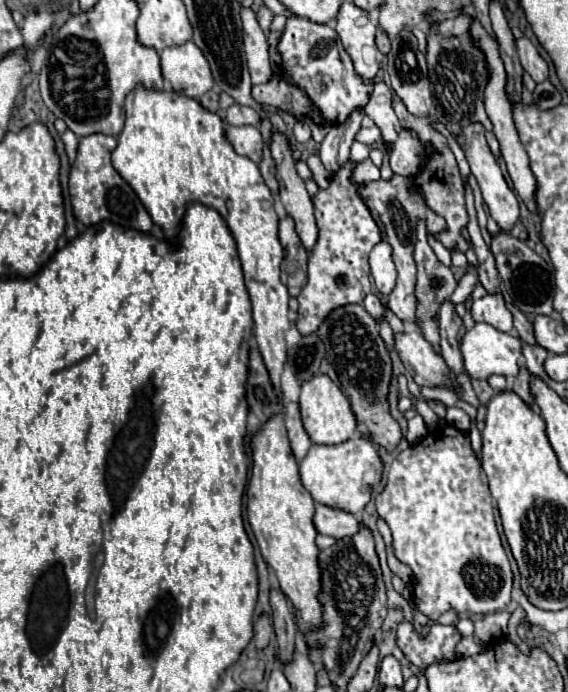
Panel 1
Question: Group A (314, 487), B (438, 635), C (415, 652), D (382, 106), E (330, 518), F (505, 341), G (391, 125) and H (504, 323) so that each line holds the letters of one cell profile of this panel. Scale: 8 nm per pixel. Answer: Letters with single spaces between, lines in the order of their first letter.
A
B C
D G
E
F
H

